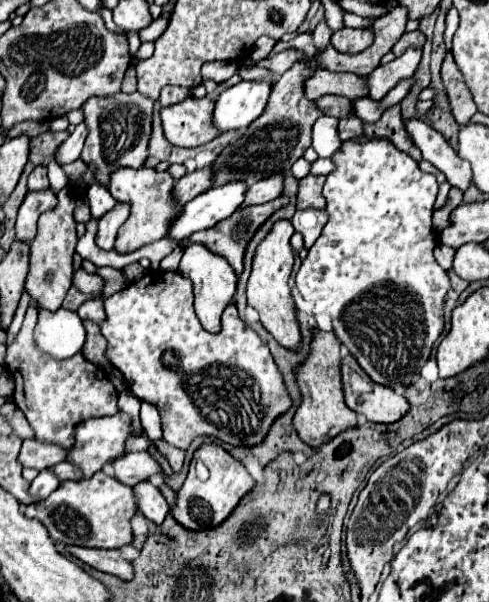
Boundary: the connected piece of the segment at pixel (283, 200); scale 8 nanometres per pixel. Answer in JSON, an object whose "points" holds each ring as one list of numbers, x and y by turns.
{"points":[[278,197,278,199,274,199,274,201,266,203,266,205,252,205,252,207,236,209,230,217,226,217,224,221,218,221,212,229,206,229,206,231,200,231,200,233,192,233,192,239,182,241,180,245,182,247,188,247,192,243,200,243,200,245,212,249,212,253,222,255,232,265,232,269,236,271,236,275,240,277,242,275,242,269,244,269,244,253,246,253,246,247,248,247,250,239,272,217,274,211,278,211,278,209,282,209,286,205,288,205,288,197]]}

